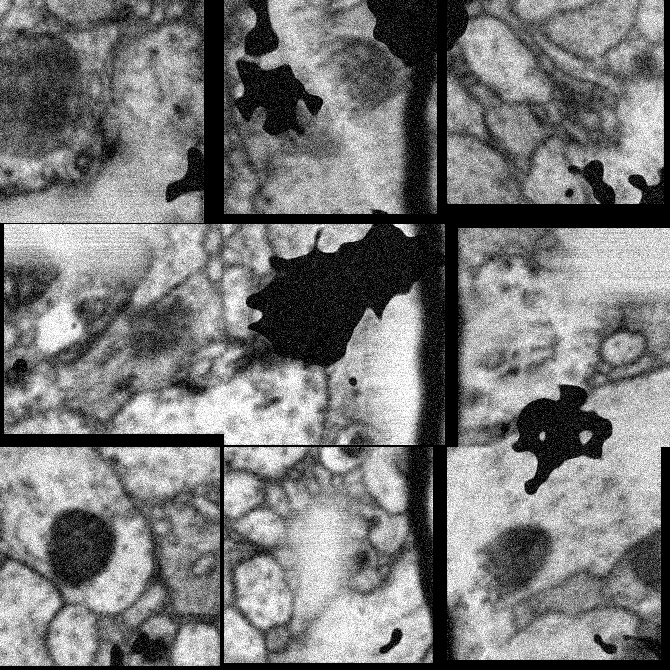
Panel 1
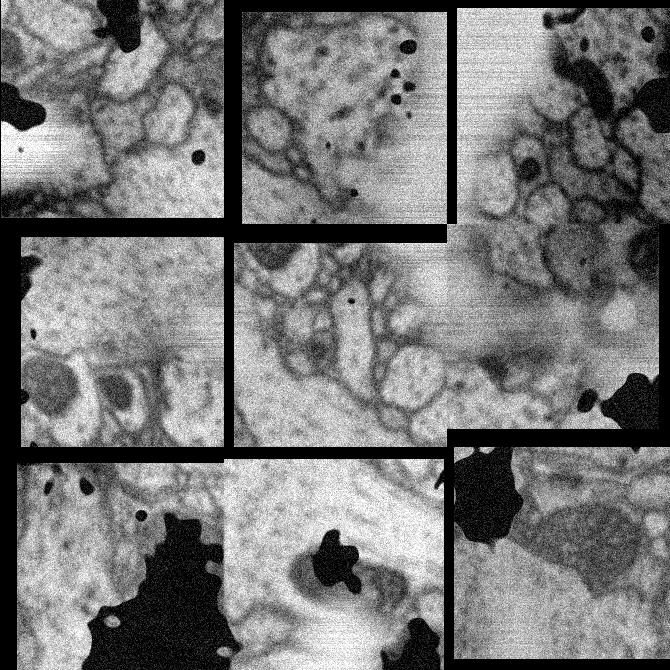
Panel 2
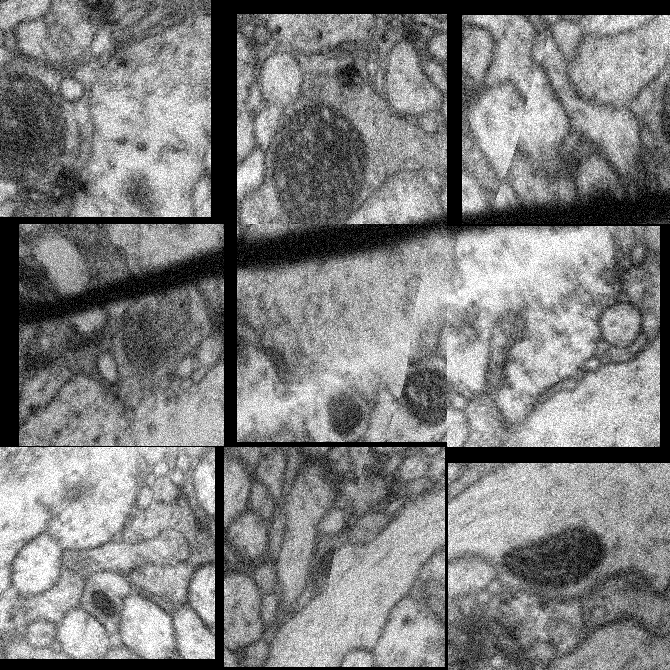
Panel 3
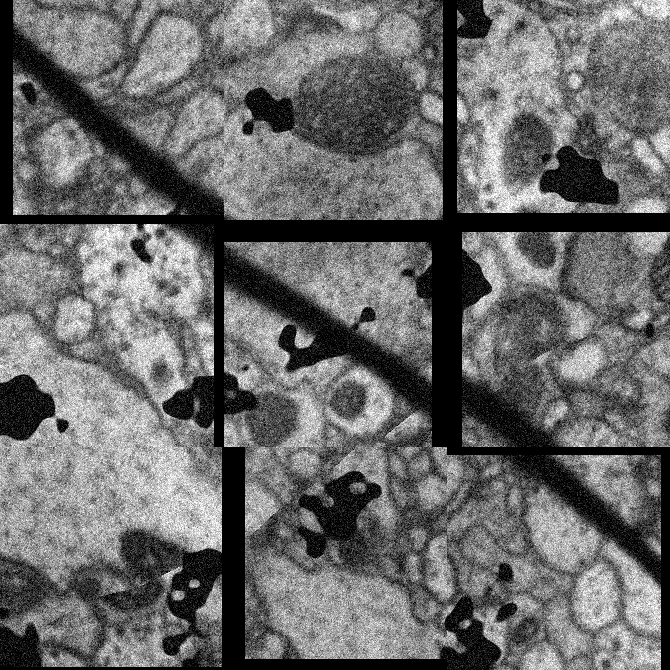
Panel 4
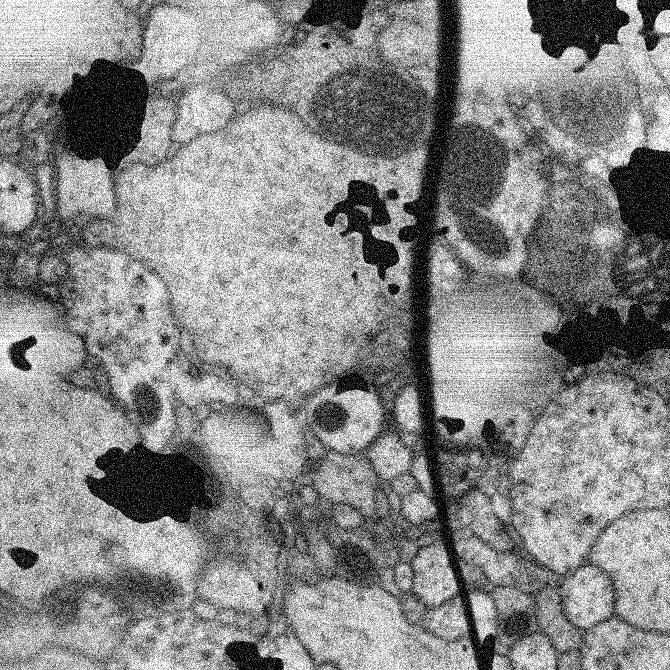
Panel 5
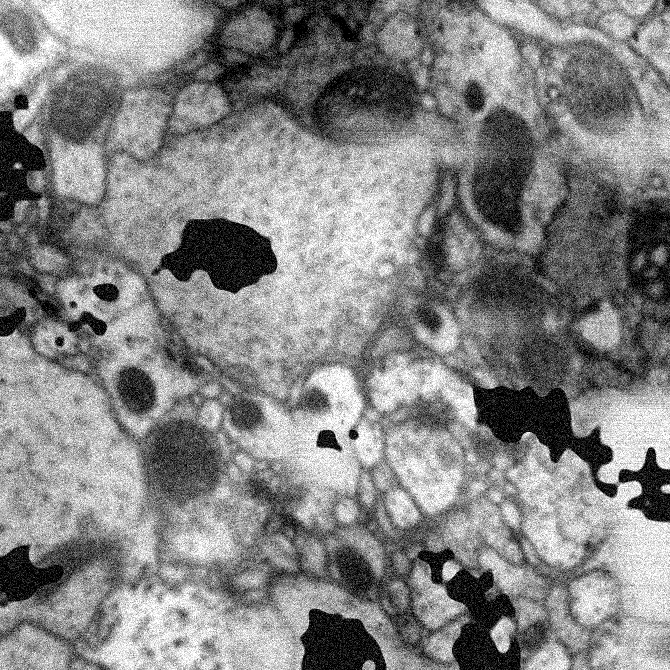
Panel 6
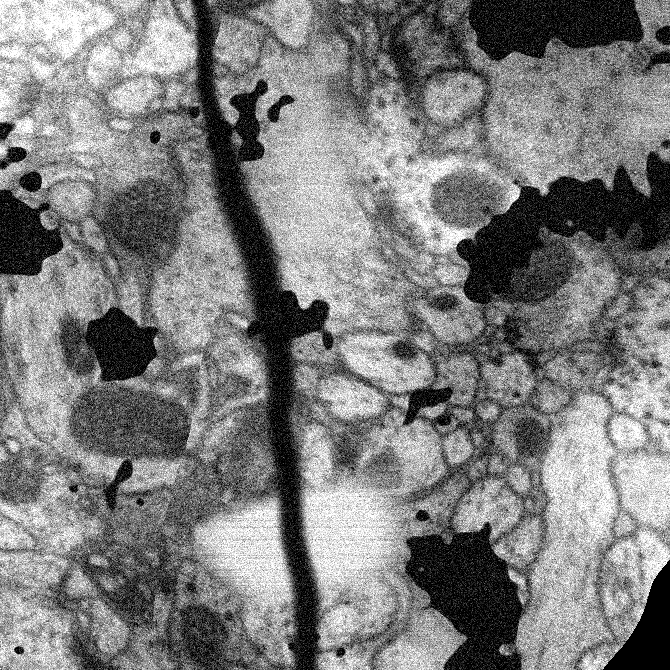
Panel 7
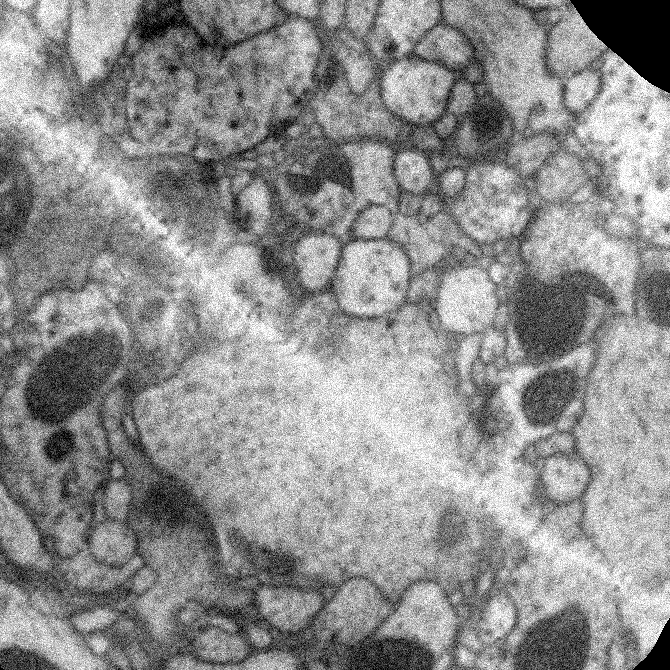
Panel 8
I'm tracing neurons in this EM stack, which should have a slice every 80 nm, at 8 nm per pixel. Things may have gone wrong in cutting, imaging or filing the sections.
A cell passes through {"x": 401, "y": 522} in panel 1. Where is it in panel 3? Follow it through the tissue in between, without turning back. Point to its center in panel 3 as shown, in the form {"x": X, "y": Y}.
{"x": 370, "y": 492}

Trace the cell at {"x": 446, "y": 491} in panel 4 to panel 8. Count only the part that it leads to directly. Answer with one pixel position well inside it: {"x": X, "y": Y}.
{"x": 414, "y": 174}

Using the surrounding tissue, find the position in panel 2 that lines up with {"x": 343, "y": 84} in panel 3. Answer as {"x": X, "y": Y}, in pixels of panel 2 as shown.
{"x": 569, "y": 486}

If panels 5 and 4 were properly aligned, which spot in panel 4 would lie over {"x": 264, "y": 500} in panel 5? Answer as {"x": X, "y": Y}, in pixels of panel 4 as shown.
{"x": 304, "y": 466}

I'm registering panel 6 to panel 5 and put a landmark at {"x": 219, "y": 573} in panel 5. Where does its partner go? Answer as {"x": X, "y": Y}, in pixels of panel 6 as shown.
{"x": 193, "y": 543}

